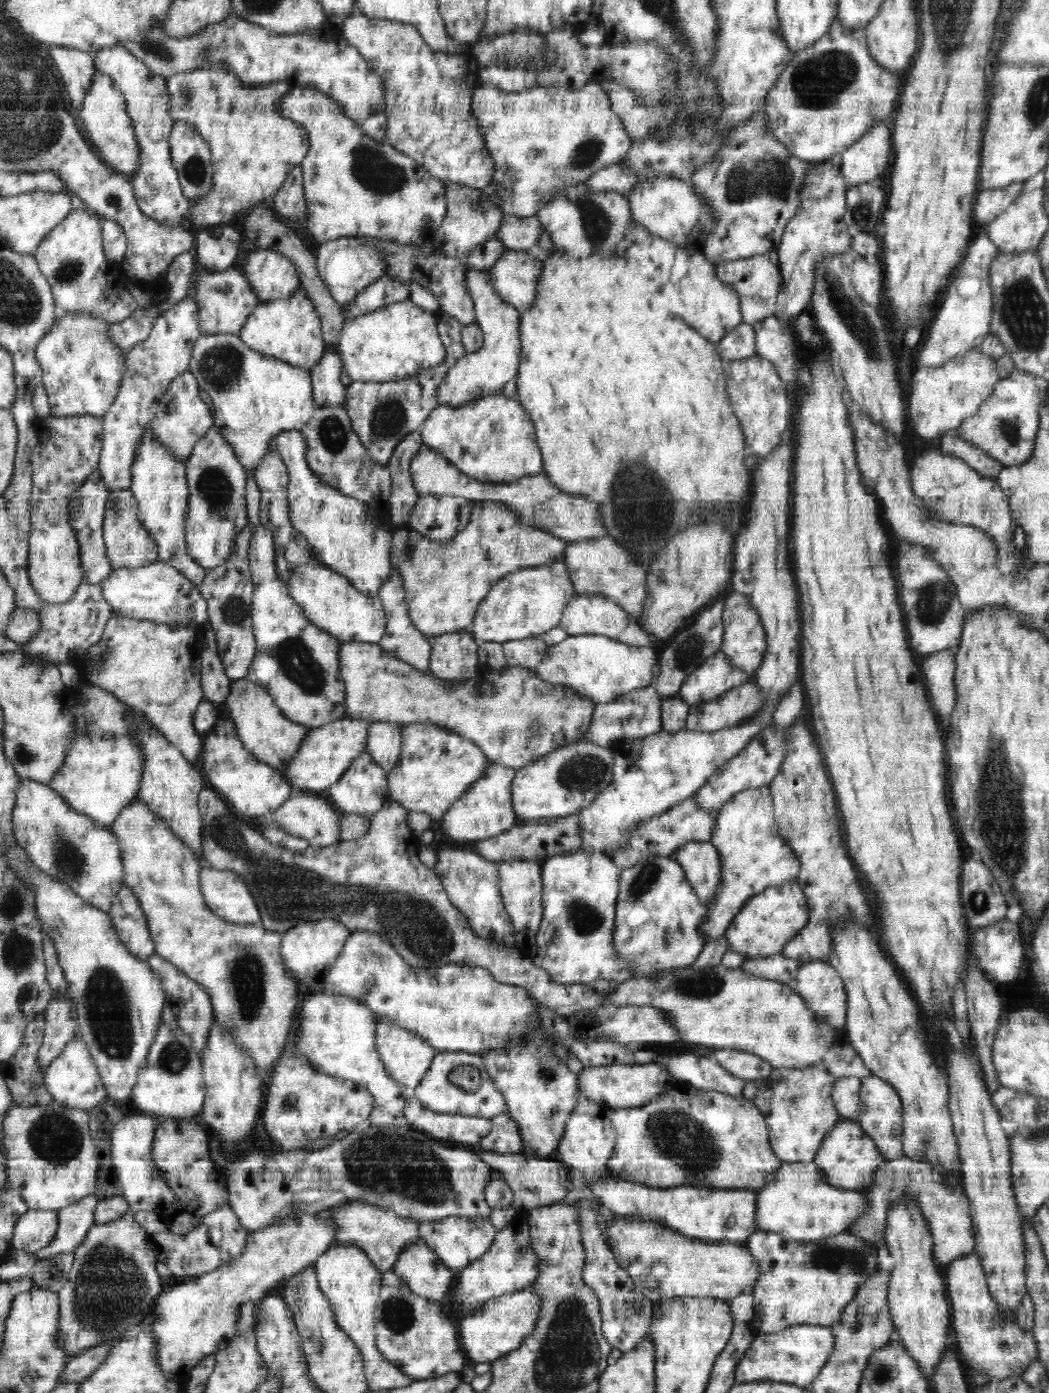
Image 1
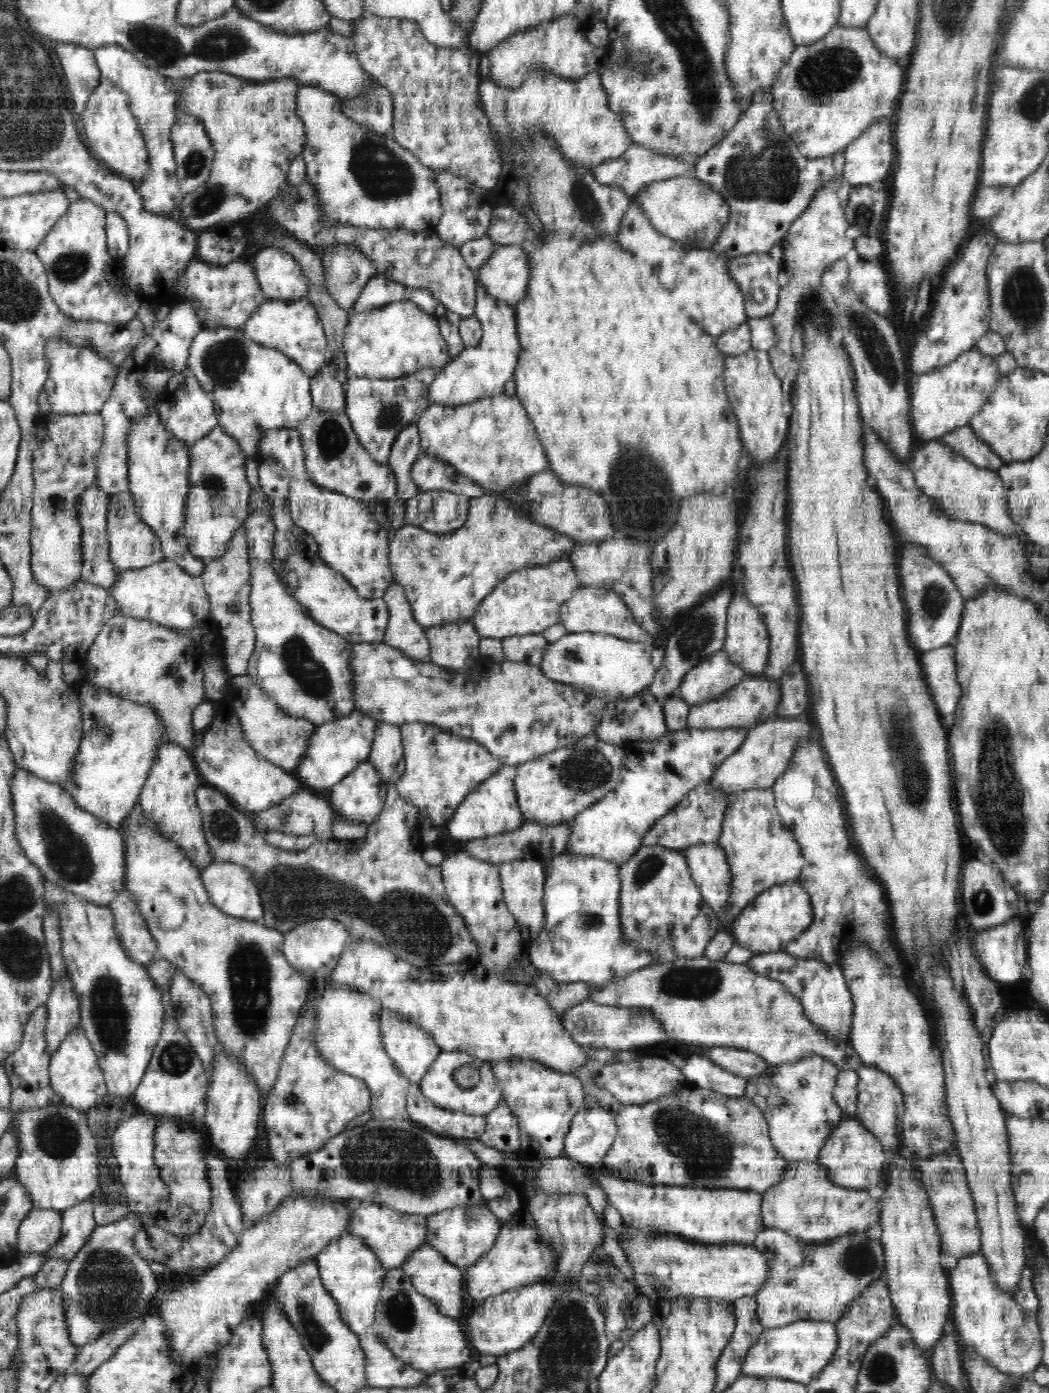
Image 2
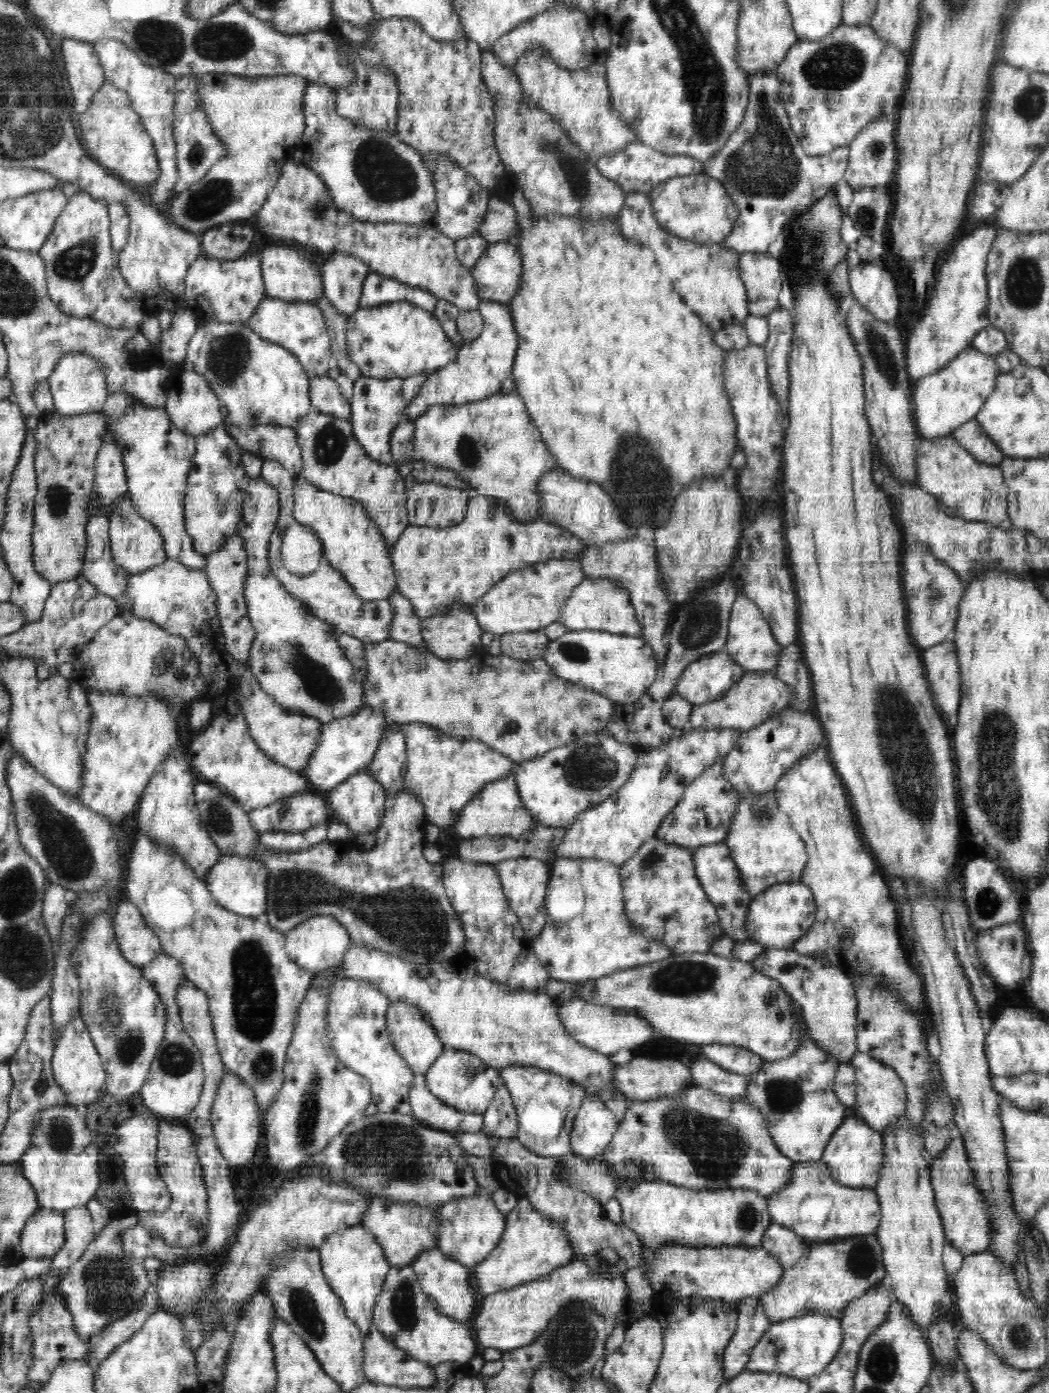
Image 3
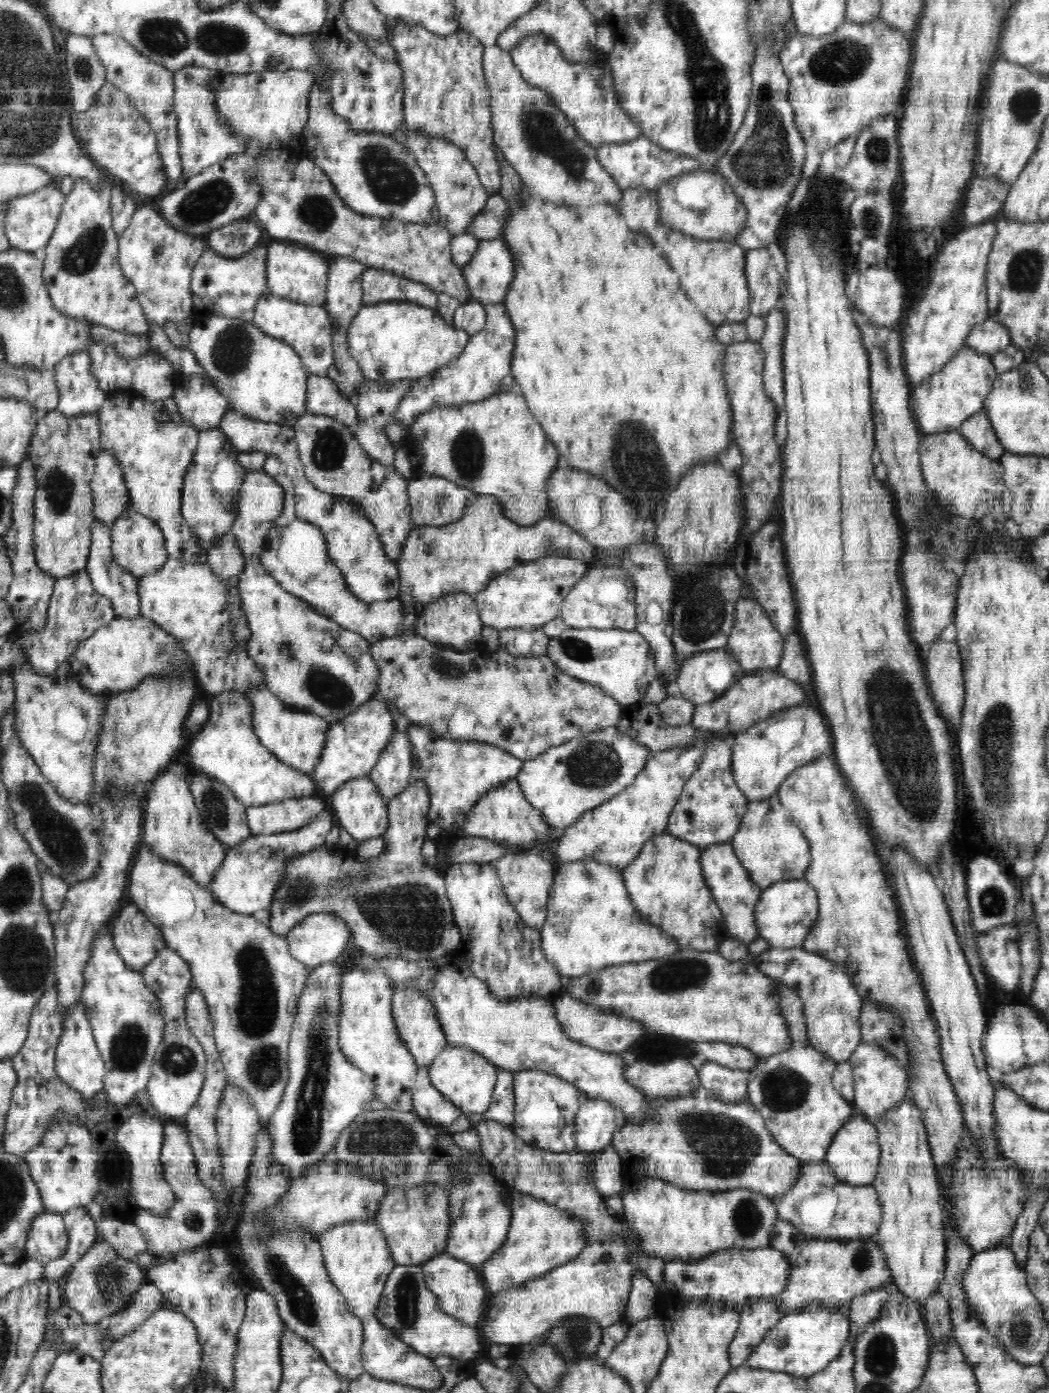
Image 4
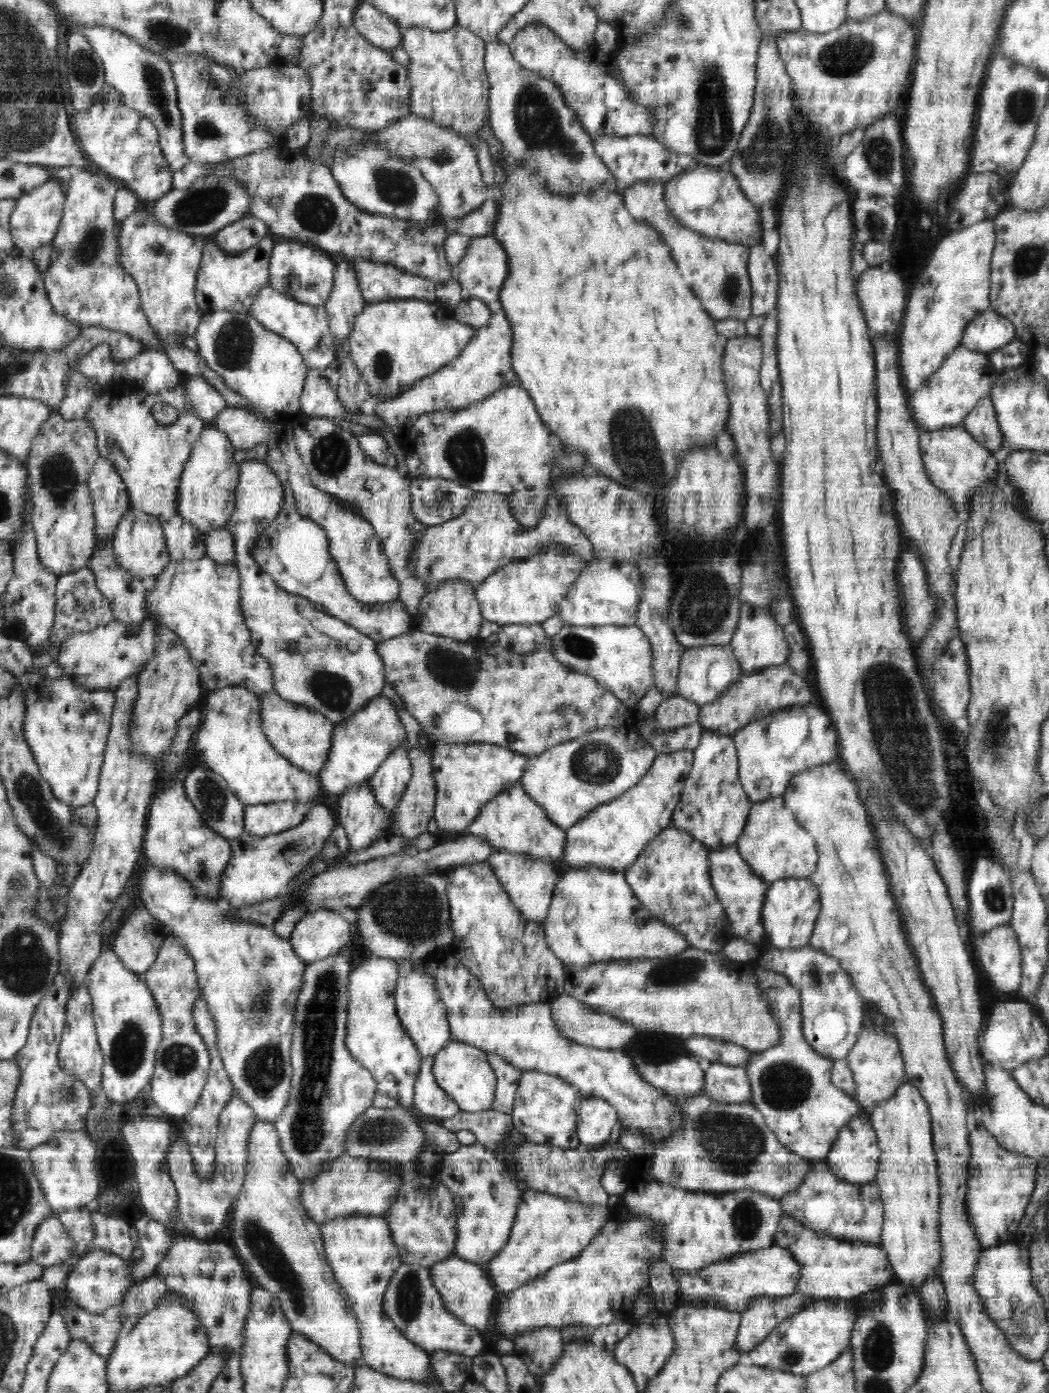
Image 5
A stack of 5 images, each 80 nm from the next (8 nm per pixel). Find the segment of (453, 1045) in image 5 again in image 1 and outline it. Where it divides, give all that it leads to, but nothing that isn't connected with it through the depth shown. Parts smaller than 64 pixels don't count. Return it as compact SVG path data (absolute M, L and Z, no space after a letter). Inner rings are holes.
M463 1051L459 1052L438 1052L432 1060L430 1068L420 1081L420 1084L413 1090L411 1094L421 1105L428 1110L441 1112L442 1114L464 1114L465 1116L478 1116L488 1119L494 1119L498 1114L507 1112L506 1101L496 1084L489 1077L488 1071L485 1069L482 1059L476 1054L470 1054ZM458 1065L476 1066L481 1074L481 1086L476 1092L466 1092L462 1087L458 1087L448 1081L448 1074Z

